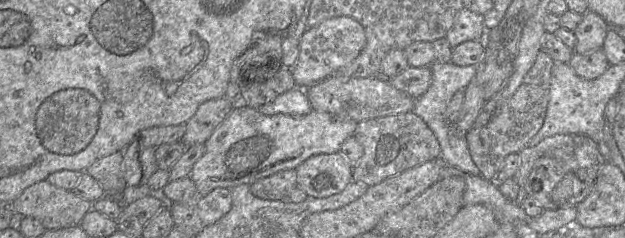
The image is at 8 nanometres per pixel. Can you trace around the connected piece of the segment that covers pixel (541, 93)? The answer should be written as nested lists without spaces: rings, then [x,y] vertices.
[[[541,49],[521,85],[501,111],[485,126],[473,126],[466,133],[465,138],[470,155],[485,179],[495,181],[505,158],[511,153],[520,153],[528,147],[529,141],[542,127],[550,98],[554,63],[552,57]]]

